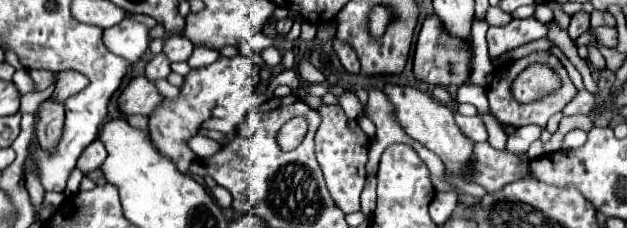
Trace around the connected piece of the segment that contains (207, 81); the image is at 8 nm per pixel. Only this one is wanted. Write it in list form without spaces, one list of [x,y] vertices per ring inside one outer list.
[[[238,54],[234,58],[224,58],[220,56],[214,64],[198,70],[190,70],[186,76],[186,84],[182,86],[180,98],[178,100],[164,100],[160,110],[156,110],[150,116],[150,138],[156,146],[156,150],[164,156],[170,158],[176,168],[186,174],[188,166],[194,162],[194,152],[186,146],[186,142],[196,136],[198,128],[202,126],[204,120],[212,118],[212,108],[216,106],[226,106],[232,100],[244,98],[254,92],[254,88],[260,82],[260,70],[254,66],[246,56]]]

